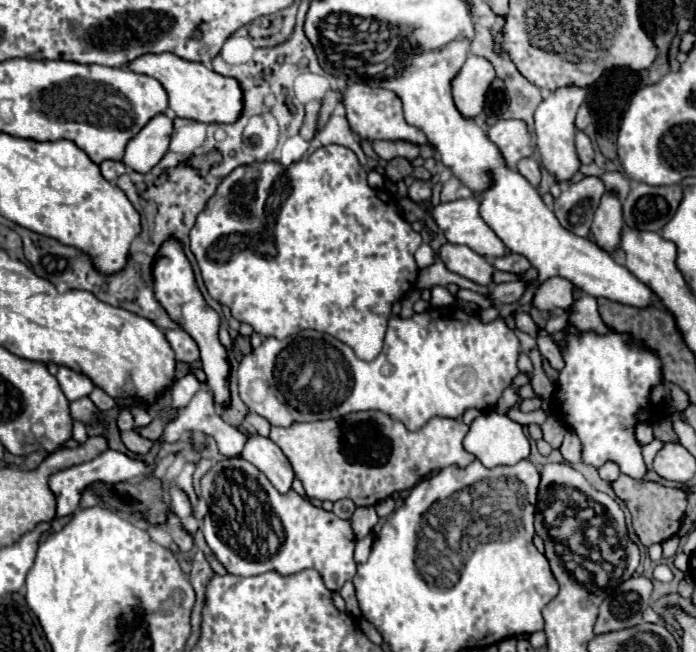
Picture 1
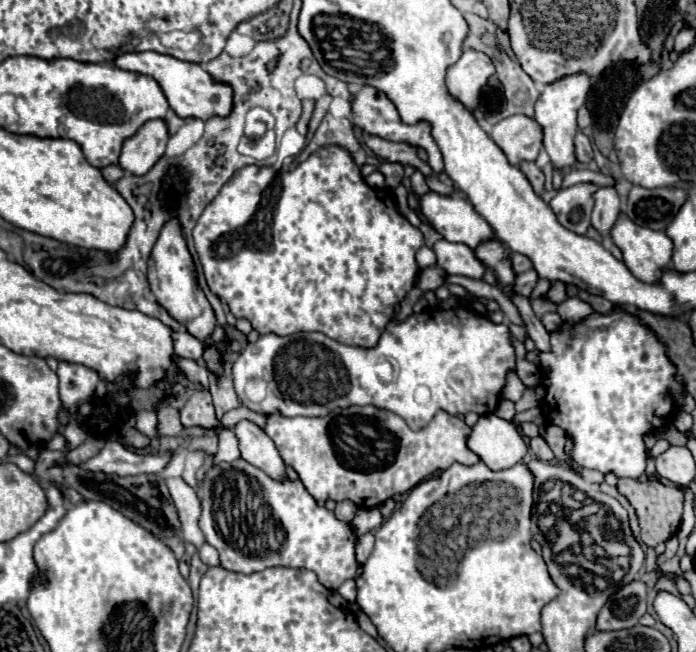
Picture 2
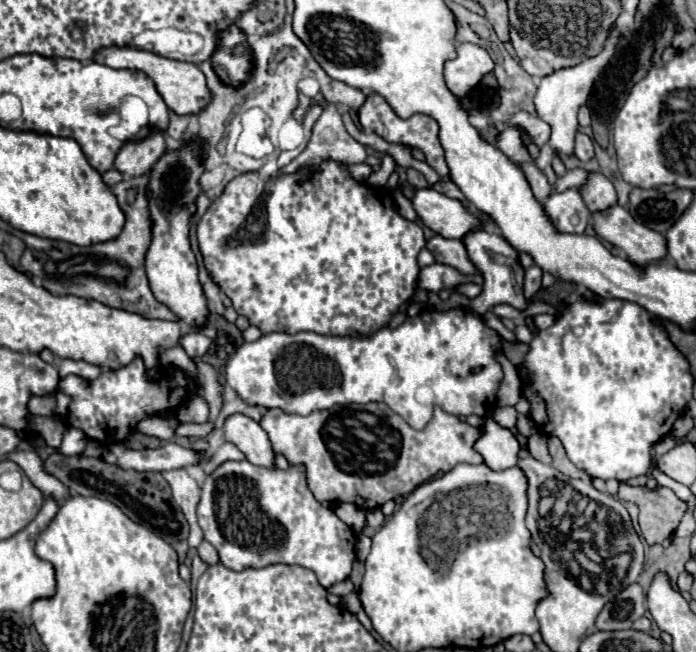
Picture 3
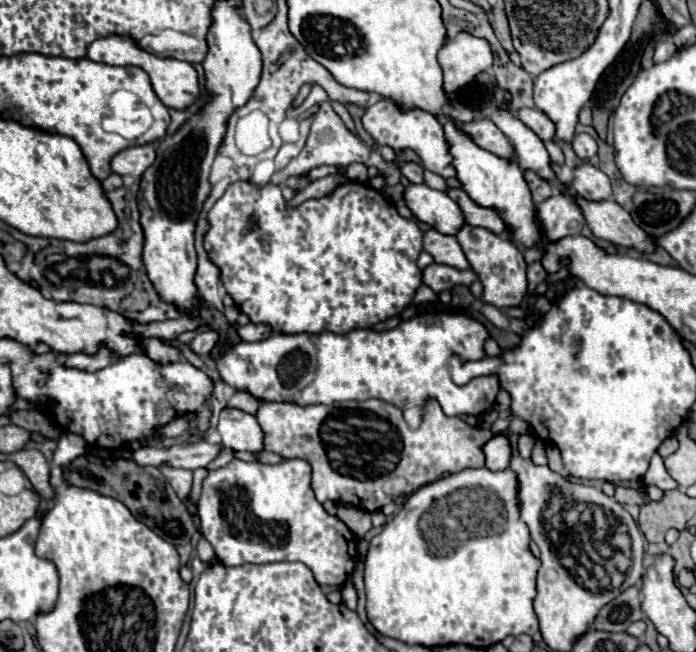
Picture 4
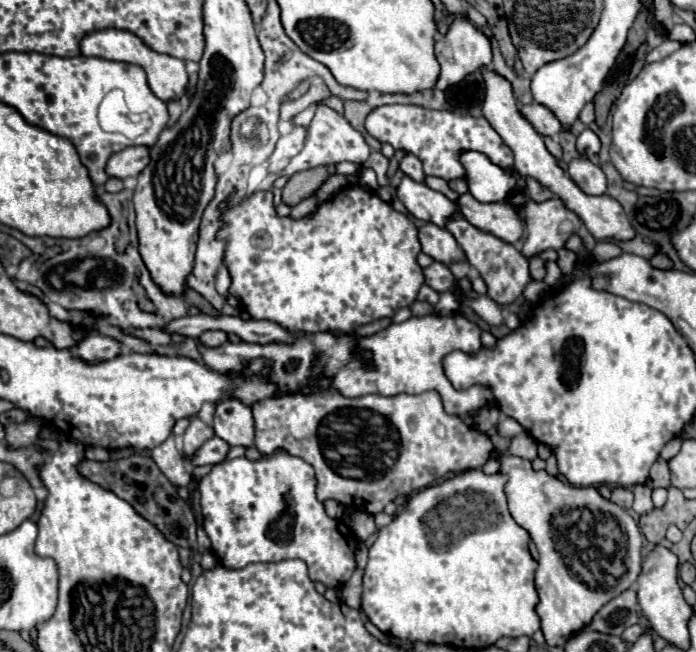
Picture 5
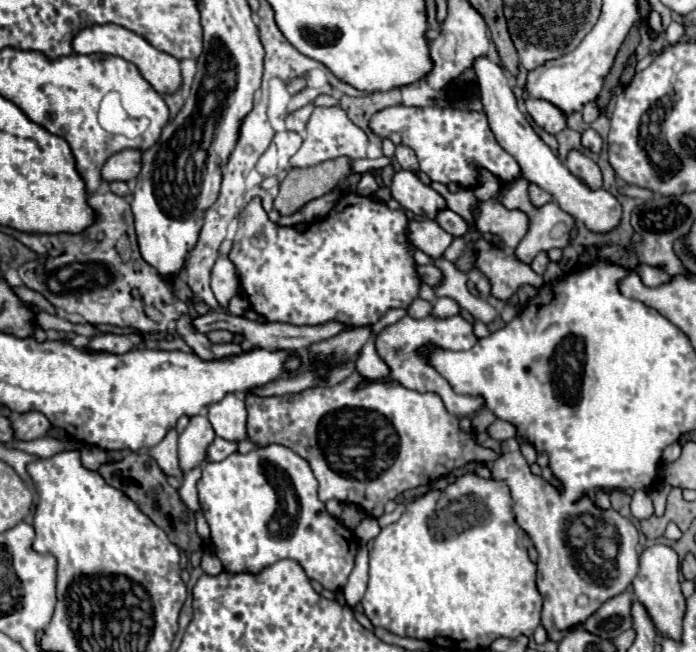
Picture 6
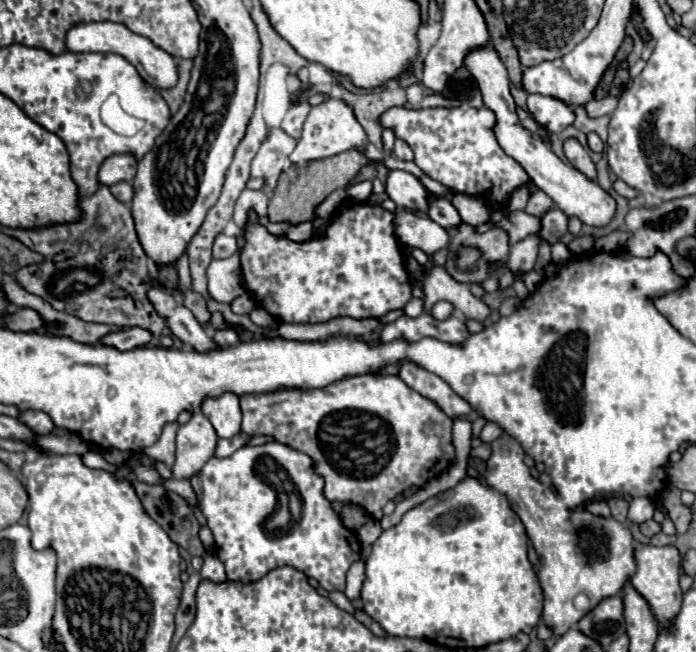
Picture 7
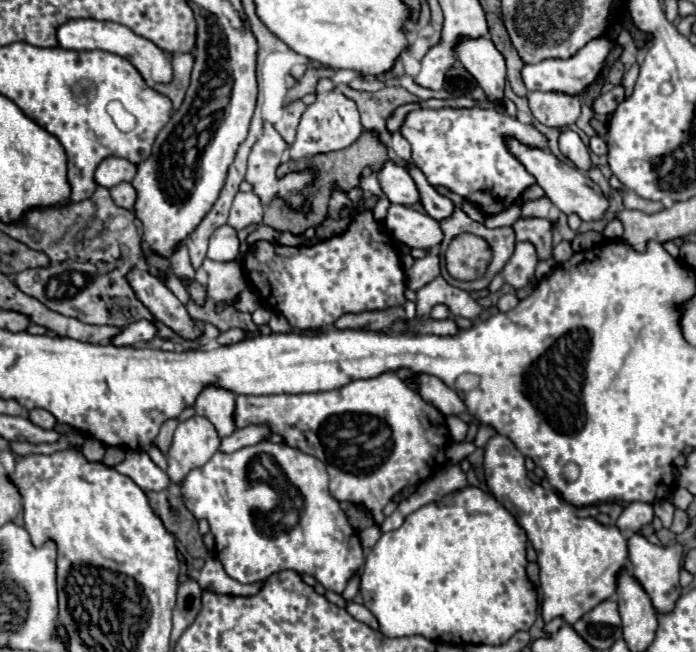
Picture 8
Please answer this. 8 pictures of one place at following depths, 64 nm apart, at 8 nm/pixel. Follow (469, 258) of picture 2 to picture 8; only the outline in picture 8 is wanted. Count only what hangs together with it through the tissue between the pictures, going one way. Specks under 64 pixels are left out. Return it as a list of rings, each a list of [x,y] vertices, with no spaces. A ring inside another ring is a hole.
[[[392,204],[388,210],[386,228],[392,238],[410,248],[430,250],[434,246],[440,246],[444,240],[444,232],[436,220],[432,220],[428,214],[420,214],[398,204]]]

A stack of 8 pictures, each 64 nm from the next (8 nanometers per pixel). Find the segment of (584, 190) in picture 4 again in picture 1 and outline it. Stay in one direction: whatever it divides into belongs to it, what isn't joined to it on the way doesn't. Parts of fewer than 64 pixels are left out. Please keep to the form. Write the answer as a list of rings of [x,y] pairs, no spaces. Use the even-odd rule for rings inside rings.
[[[606,192],[604,200],[600,204],[600,208],[596,210],[594,222],[592,222],[592,234],[594,234],[594,242],[614,254],[620,248],[620,240],[622,240],[622,228],[624,228],[624,220],[622,220],[622,206],[616,194]]]

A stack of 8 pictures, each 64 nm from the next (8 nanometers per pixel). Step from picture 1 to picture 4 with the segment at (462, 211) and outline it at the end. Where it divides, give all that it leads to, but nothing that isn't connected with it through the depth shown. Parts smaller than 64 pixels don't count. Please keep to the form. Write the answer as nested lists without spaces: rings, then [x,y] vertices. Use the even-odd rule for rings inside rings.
[[[410,184],[404,198],[412,214],[440,234],[456,236],[466,224],[460,206],[446,192],[432,190],[426,184]]]

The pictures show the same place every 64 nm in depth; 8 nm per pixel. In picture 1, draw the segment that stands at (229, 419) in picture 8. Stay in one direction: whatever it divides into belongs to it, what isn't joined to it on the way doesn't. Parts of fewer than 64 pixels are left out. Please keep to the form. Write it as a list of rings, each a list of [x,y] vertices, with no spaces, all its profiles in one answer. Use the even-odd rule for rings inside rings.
[[[252,434],[242,450],[242,458],[254,464],[280,494],[288,494],[292,490],[294,470],[284,452],[276,448],[270,438]]]

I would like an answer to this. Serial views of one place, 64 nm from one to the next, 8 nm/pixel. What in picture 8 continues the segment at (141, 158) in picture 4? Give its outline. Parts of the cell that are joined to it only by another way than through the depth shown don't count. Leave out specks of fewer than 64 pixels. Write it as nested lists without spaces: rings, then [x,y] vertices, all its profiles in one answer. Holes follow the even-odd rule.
[[[106,158],[100,162],[100,166],[96,168],[96,184],[104,186],[104,188],[112,188],[120,182],[130,182],[136,176],[136,164],[132,164],[126,158]]]

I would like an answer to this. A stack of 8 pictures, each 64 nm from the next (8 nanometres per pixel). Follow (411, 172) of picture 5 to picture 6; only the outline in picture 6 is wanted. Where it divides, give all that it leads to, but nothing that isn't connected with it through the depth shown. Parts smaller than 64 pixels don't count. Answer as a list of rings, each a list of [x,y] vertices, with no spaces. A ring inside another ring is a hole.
[[[396,146],[394,158],[396,158],[396,162],[400,164],[400,168],[402,168],[402,170],[408,170],[408,172],[412,172],[412,174],[416,174],[416,176],[418,176],[418,172],[420,172],[418,158],[416,158],[416,154],[414,154],[410,148]]]

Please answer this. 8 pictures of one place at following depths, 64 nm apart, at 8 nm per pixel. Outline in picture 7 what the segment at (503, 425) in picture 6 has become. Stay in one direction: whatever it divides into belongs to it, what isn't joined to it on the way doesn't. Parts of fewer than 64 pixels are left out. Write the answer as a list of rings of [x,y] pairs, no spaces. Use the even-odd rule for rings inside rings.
[[[488,422],[488,424],[484,426],[480,438],[482,438],[484,442],[494,442],[494,440],[498,440],[502,434],[504,434],[504,430],[502,430],[496,422]]]

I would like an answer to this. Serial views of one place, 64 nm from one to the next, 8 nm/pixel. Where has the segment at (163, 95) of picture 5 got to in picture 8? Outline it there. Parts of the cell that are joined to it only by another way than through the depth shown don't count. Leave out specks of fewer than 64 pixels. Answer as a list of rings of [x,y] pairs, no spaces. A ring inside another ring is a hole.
[[[70,20],[64,26],[58,28],[58,42],[66,50],[106,50],[112,54],[118,54],[132,62],[132,66],[142,74],[142,78],[154,86],[154,84],[166,84],[174,80],[172,74],[172,62],[166,56],[164,50],[160,50],[154,42],[134,34],[130,28],[116,24],[116,22],[100,22],[100,20]]]

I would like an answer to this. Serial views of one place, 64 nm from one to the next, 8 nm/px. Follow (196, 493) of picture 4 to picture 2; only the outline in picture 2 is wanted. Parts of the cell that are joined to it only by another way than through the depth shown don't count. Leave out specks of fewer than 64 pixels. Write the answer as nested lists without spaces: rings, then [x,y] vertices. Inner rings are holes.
[[[220,428],[218,432],[218,454],[213,457],[213,463],[217,464],[222,460],[236,460],[240,458],[240,448],[238,448],[238,438],[234,430],[230,428]]]

